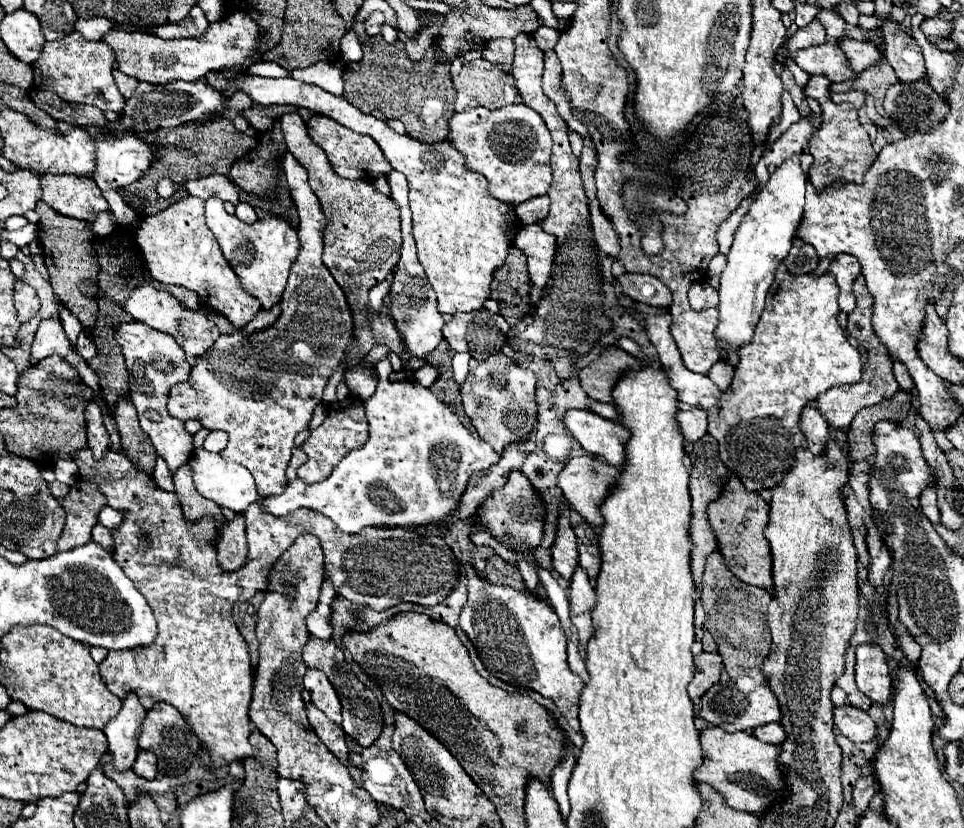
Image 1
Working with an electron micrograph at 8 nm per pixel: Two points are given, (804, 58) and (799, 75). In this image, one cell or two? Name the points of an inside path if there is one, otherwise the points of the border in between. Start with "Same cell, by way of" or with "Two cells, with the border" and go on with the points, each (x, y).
Two cells, with the border (785, 66), (789, 60), (793, 60), (801, 70), (805, 70), (811, 76)

